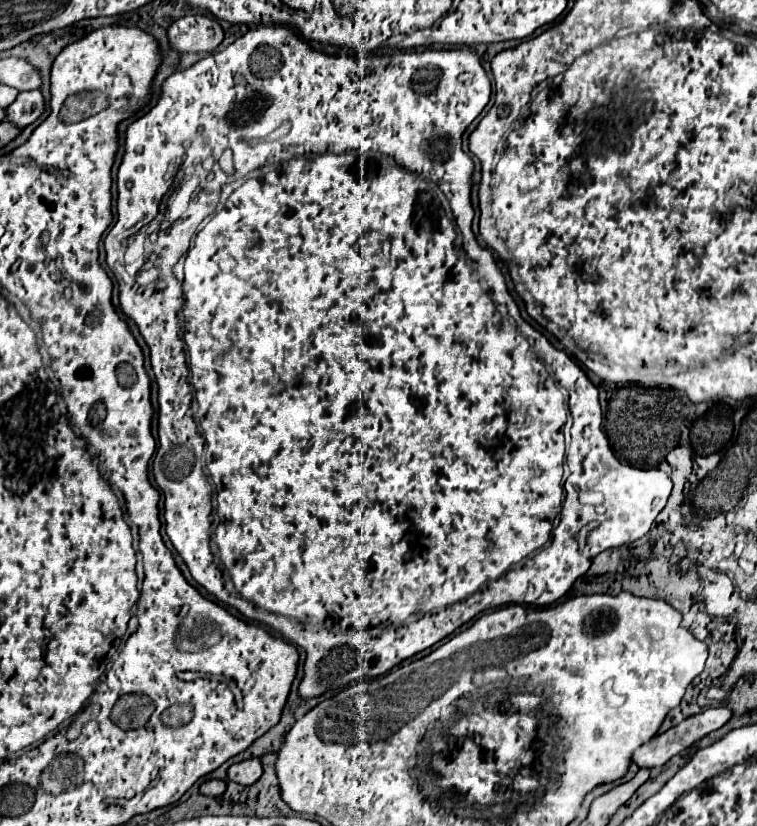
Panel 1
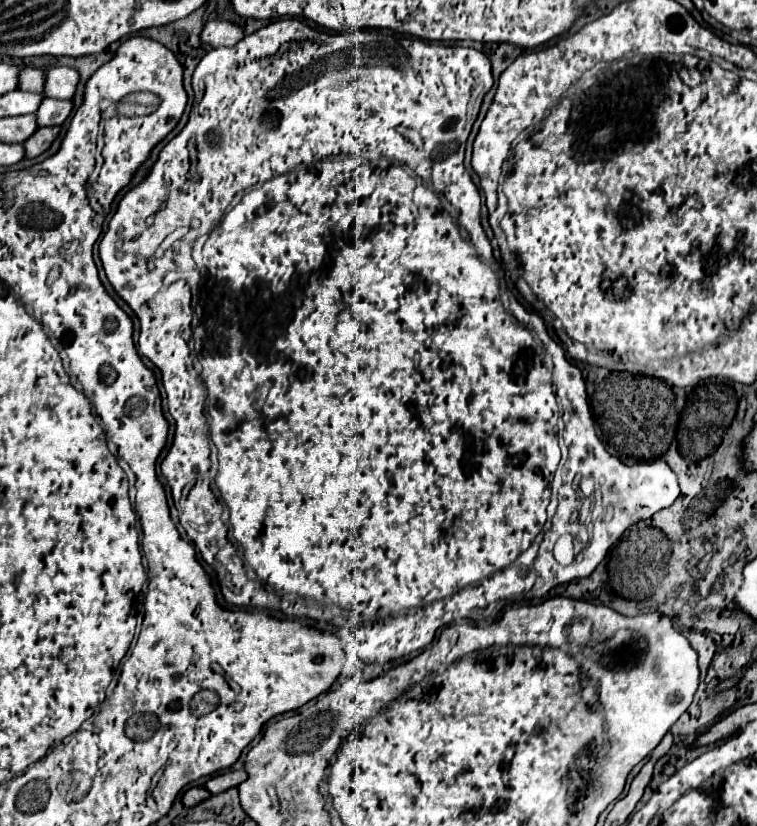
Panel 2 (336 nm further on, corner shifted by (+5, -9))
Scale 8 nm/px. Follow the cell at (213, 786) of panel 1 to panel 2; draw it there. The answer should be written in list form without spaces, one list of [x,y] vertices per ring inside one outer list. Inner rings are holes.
[[[192,787],[192,789],[188,789],[188,791],[184,793],[182,803],[184,803],[186,807],[194,807],[194,805],[202,803],[202,801],[208,799],[208,797],[210,797],[210,793],[208,793],[204,787]]]

